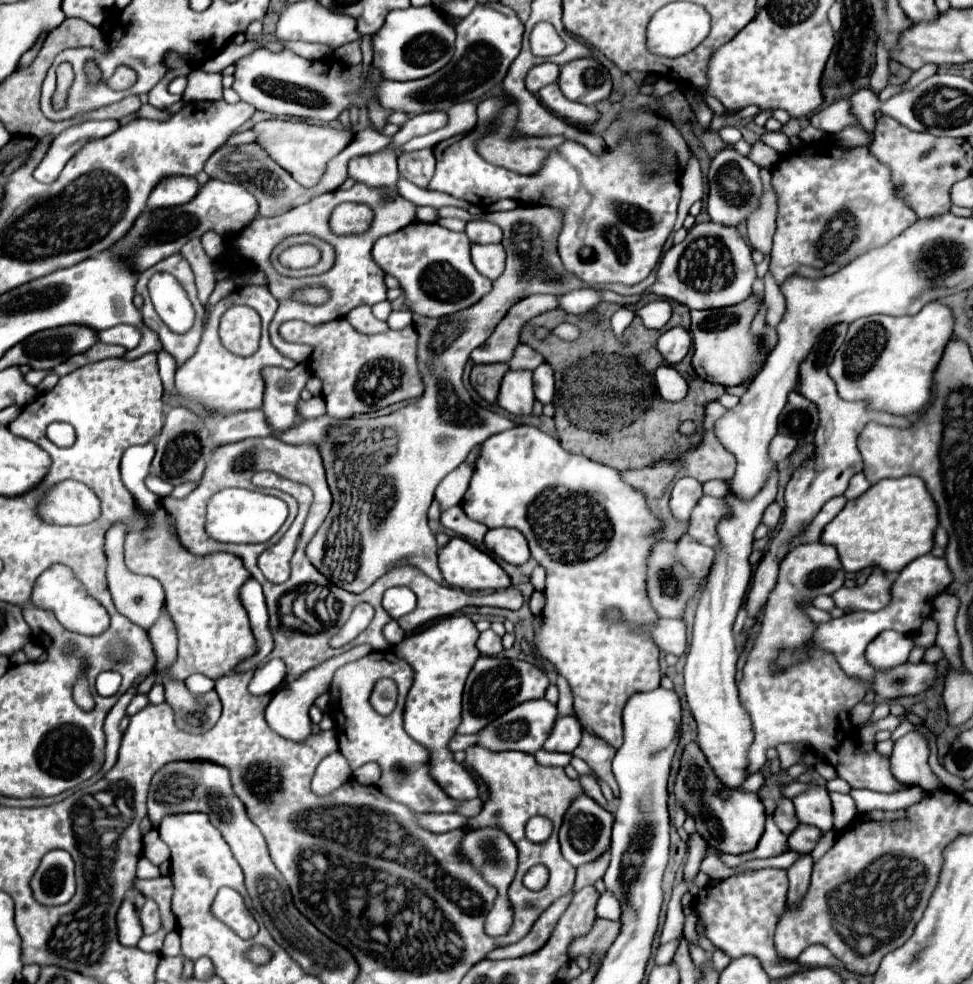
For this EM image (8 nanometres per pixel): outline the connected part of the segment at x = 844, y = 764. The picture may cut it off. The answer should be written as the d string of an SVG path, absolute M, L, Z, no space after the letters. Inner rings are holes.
M820 542L800 544L780 562L778 580L768 596L758 638L746 658L744 676L738 682L740 704L748 712L754 732L754 744L748 750L748 775L766 764L766 752L770 748L778 748L780 744L808 744L810 750L814 748L816 754L832 764L838 776L852 788L888 794L906 790L910 788L908 784L896 784L896 780L892 780L888 768L890 756L876 750L864 752L860 748L860 732L850 720L850 710L862 702L870 684L842 672L832 652L812 648L816 624L804 612L804 606L810 606L820 594L834 594L844 584L844 578L846 574L840 568L836 550ZM788 648L806 648L808 658L800 664L792 664L792 668L784 668L784 672L772 672L772 660L776 660L780 652L788 652Z

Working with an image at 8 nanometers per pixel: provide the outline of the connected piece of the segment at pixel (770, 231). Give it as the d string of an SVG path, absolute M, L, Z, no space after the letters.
M762 168L762 182L764 182L764 196L760 200L760 208L748 218L746 232L748 232L748 244L768 256L772 252L772 236L776 230L776 194L770 186L772 172L768 168Z

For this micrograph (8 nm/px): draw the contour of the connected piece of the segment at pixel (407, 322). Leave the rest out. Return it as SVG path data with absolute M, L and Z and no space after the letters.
M398 310L398 312L392 312L390 318L388 318L388 326L392 330L402 330L406 326L412 326L412 314L408 310Z

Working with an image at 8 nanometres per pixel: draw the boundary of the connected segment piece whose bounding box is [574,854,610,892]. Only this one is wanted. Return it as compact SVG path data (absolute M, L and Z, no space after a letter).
M604 854L600 860L596 860L592 864L586 864L586 866L580 866L578 868L578 874L576 874L574 890L578 892L580 888L584 888L588 884L594 884L598 878L602 878L604 872L606 872L606 868L608 868L608 862L610 862L610 856Z

